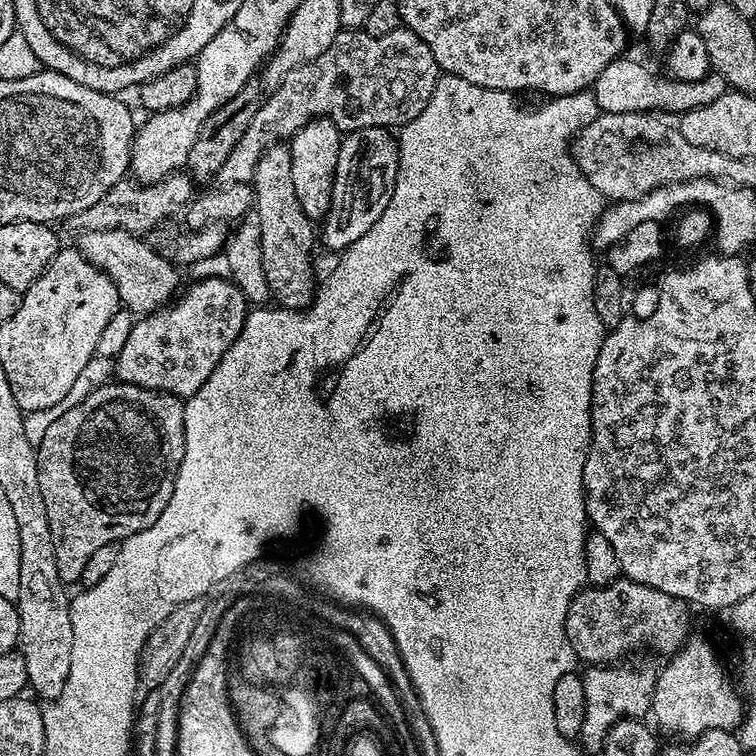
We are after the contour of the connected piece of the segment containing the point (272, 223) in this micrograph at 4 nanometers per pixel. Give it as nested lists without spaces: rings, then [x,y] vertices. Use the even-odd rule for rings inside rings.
[[[277,142],[258,158],[250,181],[255,192],[254,215],[262,226],[262,266],[266,270],[269,289],[288,296],[295,288],[311,293],[318,280],[312,277],[312,247],[318,236],[312,233],[314,221],[304,213],[294,194],[294,178],[290,178],[291,147]]]

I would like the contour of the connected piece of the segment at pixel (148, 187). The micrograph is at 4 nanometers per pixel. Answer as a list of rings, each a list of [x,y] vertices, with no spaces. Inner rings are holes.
[[[184,174],[170,175],[157,184],[139,184],[128,178],[119,180],[102,199],[94,202],[94,206],[80,213],[78,223],[81,224],[81,229],[90,231],[120,228],[122,231],[146,234],[144,232],[158,227],[163,220],[170,219],[172,212],[180,212],[193,199],[191,183],[193,181]]]

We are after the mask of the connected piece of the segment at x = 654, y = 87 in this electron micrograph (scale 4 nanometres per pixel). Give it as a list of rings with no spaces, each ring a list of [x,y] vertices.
[[[623,56],[616,59],[606,69],[602,70],[592,87],[592,93],[601,112],[612,114],[626,114],[638,112],[661,112],[669,114],[674,113],[674,116],[689,112],[691,109],[698,109],[702,106],[710,105],[715,99],[720,98],[722,94],[727,92],[728,87],[721,75],[710,72],[704,79],[698,79],[696,82],[682,82],[673,76],[663,74],[660,76],[652,72],[646,65],[630,58]]]

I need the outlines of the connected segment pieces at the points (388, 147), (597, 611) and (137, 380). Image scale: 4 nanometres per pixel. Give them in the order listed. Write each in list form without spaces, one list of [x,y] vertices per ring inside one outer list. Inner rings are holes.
[[[368,128],[347,133],[342,140],[342,150],[338,154],[338,166],[334,174],[333,198],[330,210],[322,221],[322,244],[333,248],[336,254],[349,248],[378,218],[382,218],[386,206],[393,196],[397,182],[399,145],[393,133],[383,128]],[[380,136],[380,140],[376,140]]]
[[[621,578],[601,588],[588,586],[576,593],[566,614],[566,638],[577,661],[585,660],[588,666],[615,665],[643,644],[671,654],[684,647],[693,631],[692,612],[685,600]]]
[[[208,276],[205,280],[190,285],[188,289],[184,288],[167,306],[137,319],[140,321],[129,330],[128,337],[116,356],[116,372],[120,375],[117,377],[123,383],[137,384],[152,392],[167,392],[169,396],[177,398],[187,398],[200,389],[202,382],[206,382],[210,374],[214,374],[226,350],[230,350],[238,334],[242,334],[242,326],[250,311],[250,302],[244,297],[242,289],[233,284],[231,279],[221,276]]]

